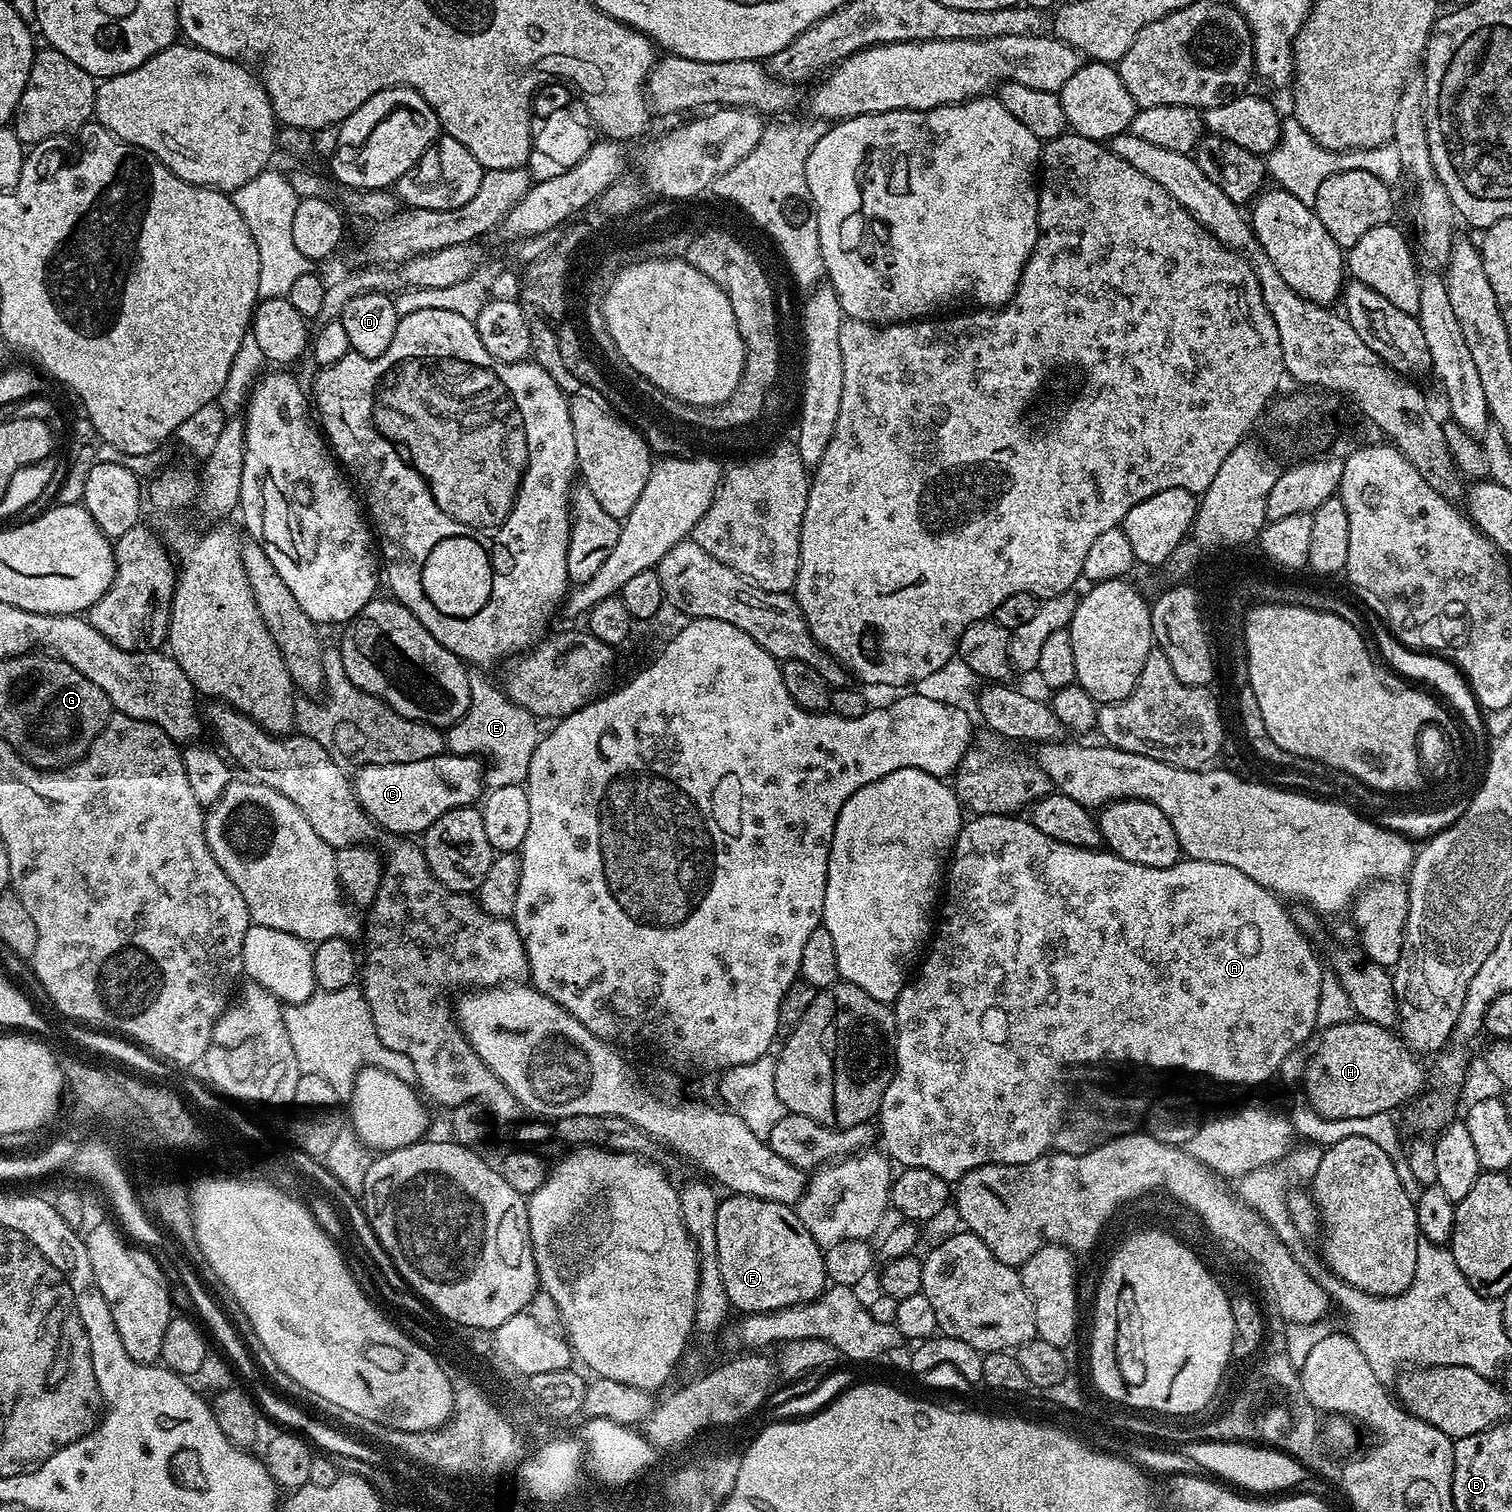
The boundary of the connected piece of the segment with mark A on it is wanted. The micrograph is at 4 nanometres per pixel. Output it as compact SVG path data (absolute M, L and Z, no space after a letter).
M973 815L973 816L972 816L972 817L971 817L971 819L972 819L972 821L970 821L970 822L969 822L969 824L968 824L968 821L967 821L967 823L965 823L965 824L964 824L964 825L963 825L963 827L961 827L961 829L960 829L960 833L959 833L959 834L958 834L958 838L957 838L957 839L956 839L956 846L955 846L955 848L953 848L953 849L952 849L952 855L951 855L951 857L950 857L950 867L949 867L949 868L948 868L948 869L947 869L947 872L946 872L946 891L945 891L945 892L944 892L944 893L943 893L943 896L942 896L942 903L941 903L941 904L940 904L940 905L939 905L939 908L938 908L938 923L937 923L937 924L936 924L936 925L935 925L935 928L934 928L934 935L933 935L933 936L932 936L932 937L931 937L931 940L930 940L930 947L929 947L929 948L928 948L928 949L927 949L927 952L926 952L926 955L925 955L925 956L924 956L924 957L923 957L923 960L922 960L922 963L921 963L921 964L920 964L920 965L919 965L919 968L918 968L918 971L917 971L917 972L916 972L916 973L915 973L915 975L913 975L913 976L912 976L912 977L911 977L911 979L909 979L909 981L908 981L908 983L907 983L907 984L905 984L905 986L904 986L904 988L903 988L903 989L902 989L902 990L901 990L901 991L900 991L900 997L898 997L898 999L897 999L897 1000L896 1000L896 1001L894 1001L894 1011L895 1011L895 1013L896 1013L896 1070L895 1070L895 1072L893 1072L893 1074L892 1074L892 1081L891 1081L891 1082L890 1082L890 1086L886 1086L886 1094L885 1094L885 1095L884 1095L884 1097L883 1097L883 1098L882 1098L882 1102L881 1102L881 1103L880 1103L880 1110L879 1110L879 1113L878 1113L878 1121L879 1121L879 1120L880 1120L880 1128L879 1128L879 1124L878 1124L878 1140L881 1140L881 1142L882 1142L882 1143L884 1143L884 1145L882 1145L882 1148L883 1148L883 1151L884 1151L884 1152L885 1152L885 1153L887 1153L887 1155L888 1155L888 1156L889 1156L889 1157L891 1157L891 1159L892 1159L892 1160L893 1160L893 1161L895 1161L895 1163L896 1163L896 1164L897 1164L897 1165L899 1165L899 1164L898 1164L898 1163L900 1163L900 1165L899 1165L899 1167L900 1167L900 1168L901 1168L901 1169L905 1169L905 1168L921 1168L921 1169L922 1169L922 1170L930 1170L930 1174L938 1174L938 1178L942 1178L942 1179L943 1179L943 1180L946 1180L946 1181L949 1181L949 1182L955 1182L955 1181L957 1181L957 1180L961 1180L961 1178L963 1178L963 1177L964 1177L964 1175L965 1175L965 1174L967 1174L967 1173L968 1173L968 1172L969 1172L969 1171L970 1171L970 1170L974 1170L974 1169L975 1169L975 1168L977 1168L977 1167L978 1167L978 1166L986 1166L986 1165L987 1165L987 1164L1025 1164L1025 1163L1026 1163L1026 1162L1034 1162L1034 1158L1038 1158L1038 1157L1039 1157L1039 1156L1046 1156L1046 1155L1048 1155L1048 1153L1049 1153L1049 1152L1074 1152L1074 1153L1077 1153L1077 1152L1089 1152L1089 1150L1091 1150L1091 1149L1092 1149L1092 1148L1095 1148L1095 1147L1096 1147L1096 1145L1097 1145L1097 1144L1103 1144L1103 1143L1104 1143L1104 1141L1105 1141L1105 1140L1113 1140L1113 1138L1115 1138L1115 1136L1123 1136L1123 1135L1124 1135L1124 1133L1126 1133L1126 1132L1130 1132L1130 1131L1133 1131L1133 1129L1135 1129L1135 1128L1136 1128L1136 1127L1137 1127L1137 1125L1139 1125L1139 1124L1136 1124L1136 1123L1138 1123L1138 1122L1139 1122L1139 1120L1140 1120L1140 1123L1141 1123L1141 1120L1142 1120L1142 1117L1143 1117L1143 1116L1144 1116L1144 1115L1145 1115L1145 1113L1147 1113L1147 1111L1148 1111L1148 1109L1149 1109L1149 1107L1150 1107L1150 1099L1149 1099L1149 1100L1148 1100L1148 1091L1150 1091L1150 1090L1151 1090L1151 1088L1152 1088L1152 1087L1154 1087L1154 1086L1155 1086L1155 1084L1156 1084L1156 1083L1158 1083L1158 1082L1159 1082L1159 1080L1160 1080L1160 1079L1162 1079L1162 1078L1163 1078L1163 1076L1176 1076L1176 1075L1180 1075L1180 1076L1185 1076L1185 1078L1186 1078L1186 1079L1188 1079L1188 1080L1197 1080L1197 1082L1198 1082L1198 1083L1200 1083L1200 1084L1213 1084L1213 1086L1214 1086L1214 1087L1216 1087L1216 1088L1256 1088L1256 1087L1258 1087L1258 1086L1259 1086L1259 1084L1264 1084L1264 1083L1266 1083L1266 1082L1267 1082L1267 1080L1268 1080L1268 1079L1270 1079L1270 1078L1271 1078L1271 1076L1272 1076L1272 1078L1273 1078L1273 1077L1275 1077L1275 1076L1276 1076L1276 1075L1277 1075L1277 1072L1278 1072L1278 1070L1279 1070L1279 1067L1280 1067L1280 1066L1282 1066L1282 1060L1283 1060L1283 1059L1284 1059L1284 1058L1285 1058L1285 1056L1286 1056L1286 1054L1290 1054L1290 1052L1291 1052L1291 1051L1294 1051L1294 1050L1296 1050L1296 1049L1299 1049L1299 1048L1300 1048L1300 1047L1301 1047L1301 1046L1304 1046L1304 1045L1307 1045L1307 1044L1306 1044L1306 1042L1307 1042L1307 1040L1308 1040L1308 1039L1310 1039L1310 1040L1309 1040L1309 1041L1311 1041L1311 1040L1312 1040L1312 1039L1313 1039L1313 1036L1312 1036L1312 1028L1313 1028L1313 1029L1314 1029L1314 1017L1315 1017L1315 1015L1316 1015L1316 1007L1317 1007L1317 1006L1318 1006L1318 1004L1319 1004L1319 992L1320 992L1320 983L1321 983L1321 982L1322 982L1322 978L1323 978L1323 974L1324 974L1324 972L1325 972L1325 969L1324 969L1324 968L1323 968L1323 967L1322 967L1322 966L1320 966L1320 960L1319 960L1319 958L1318 958L1318 957L1316 957L1316 952L1315 952L1315 950L1314 950L1314 949L1312 949L1312 946L1311 946L1311 944L1312 944L1312 942L1311 942L1311 941L1310 941L1310 940L1309 940L1309 937L1307 937L1307 936L1305 936L1305 935L1304 935L1304 933L1303 933L1303 932L1301 932L1301 930L1300 930L1300 928L1299 928L1299 927L1297 927L1297 925L1296 925L1296 921L1295 921L1295 919L1294 919L1294 916L1293 916L1293 913L1292 913L1292 912L1291 912L1291 911L1289 911L1289 912L1287 912L1287 910L1286 910L1286 909L1284 909L1284 908L1283 908L1283 906L1284 906L1284 907L1285 907L1285 905L1284 905L1284 904L1283 904L1283 903L1282 903L1282 900L1281 900L1281 897L1279 897L1279 896L1277 896L1277 895L1276 895L1276 893L1274 893L1274 892L1272 892L1272 891L1271 891L1271 890L1270 890L1270 889L1269 889L1269 888L1264 888L1264 887L1263 887L1263 886L1261 886L1261 884L1259 884L1259 883L1258 883L1258 882L1254 882L1254 878L1250 878L1250 877L1249 877L1249 876L1247 876L1247 875L1246 875L1246 874L1242 874L1242 870L1234 870L1234 866L1222 866L1222 862L1202 862L1202 861L1201 861L1201 860L1190 860L1190 859L1187 859L1187 858L1181 858L1181 859L1179 859L1179 860L1177 860L1177 862L1176 862L1176 864L1175 864L1175 865L1174 865L1174 866L1166 866L1166 867L1165 867L1165 868L1151 868L1151 867L1150 867L1150 866L1138 866L1138 865L1137 865L1137 864L1135 864L1135 863L1134 863L1134 862L1126 862L1126 858L1122 858L1122 857L1121 857L1121 856L1116 856L1116 855L1115 855L1115 854L1114 854L1114 853L1113 853L1113 852L1110 852L1110 851L1107 851L1107 850L1101 850L1101 849L1100 849L1100 848L1079 848L1079 847L1078 847L1078 846L1070 846L1070 845L1069 845L1069 844L1067 844L1067 843L1066 843L1066 842L1058 842L1058 841L1057 841L1057 840L1055 840L1055 839L1054 839L1054 838L1050 838L1050 837L1049 837L1049 836L1047 836L1047 835L1046 835L1046 834L1042 834L1042 830L1038 830L1038 829L1037 829L1037 828L1036 828L1036 827L1035 827L1035 826L1033 826L1033 824L1032 824L1032 823L1031 823L1031 822L1029 822L1029 821L1028 821L1028 820L1027 820L1027 819L1024 819L1024 818L1021 818L1021 817L1020 817L1020 816L1019 816L1019 815L1015 815L1015 816L977 816L977 815Z

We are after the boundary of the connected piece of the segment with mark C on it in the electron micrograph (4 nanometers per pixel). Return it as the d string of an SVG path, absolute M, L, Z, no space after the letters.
M441 754L418 762L365 764L357 772L360 773L354 776L354 787L362 810L366 810L377 829L385 828L392 832L388 834L400 838L419 837L442 814L475 805L486 788L486 768L478 756Z

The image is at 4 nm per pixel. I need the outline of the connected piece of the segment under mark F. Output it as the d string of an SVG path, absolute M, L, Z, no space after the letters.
M728 1194L718 1206L716 1223L716 1257L718 1270L722 1270L722 1286L726 1286L726 1298L733 1309L740 1314L754 1312L777 1312L795 1304L805 1304L824 1293L824 1252L821 1245L806 1230L802 1218L790 1204L779 1204L753 1196Z

